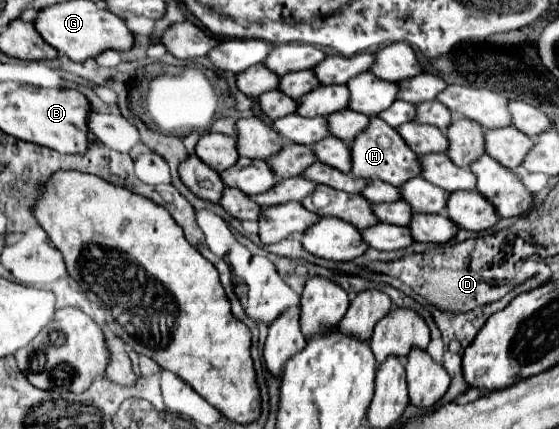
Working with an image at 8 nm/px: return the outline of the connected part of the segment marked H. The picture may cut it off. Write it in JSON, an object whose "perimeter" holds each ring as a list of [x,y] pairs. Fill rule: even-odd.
{"perimeter":[[[371,117],[369,125],[351,143],[351,173],[355,177],[381,179],[393,187],[401,187],[409,181],[409,177],[417,175],[417,155],[411,153],[393,127],[385,125],[385,121],[377,121],[377,117]]]}

